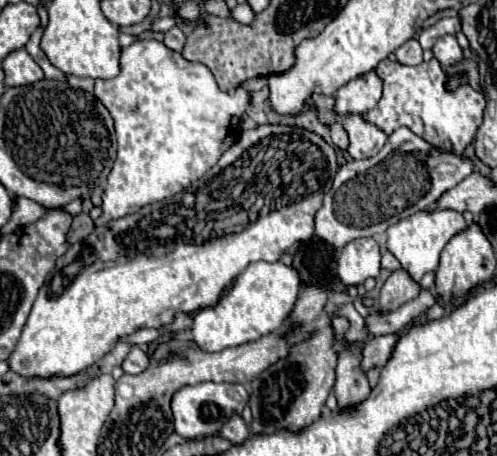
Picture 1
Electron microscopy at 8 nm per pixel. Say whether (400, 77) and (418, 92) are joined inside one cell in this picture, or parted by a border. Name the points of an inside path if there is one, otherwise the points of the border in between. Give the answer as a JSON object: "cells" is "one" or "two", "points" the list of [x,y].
{"cells":"one","points":[[410,85]]}

